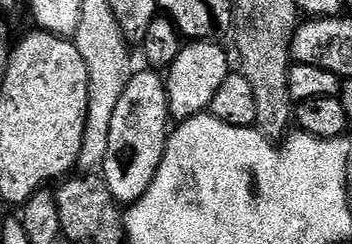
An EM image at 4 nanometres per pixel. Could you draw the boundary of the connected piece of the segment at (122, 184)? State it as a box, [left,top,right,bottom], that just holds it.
[100,69,170,204]

